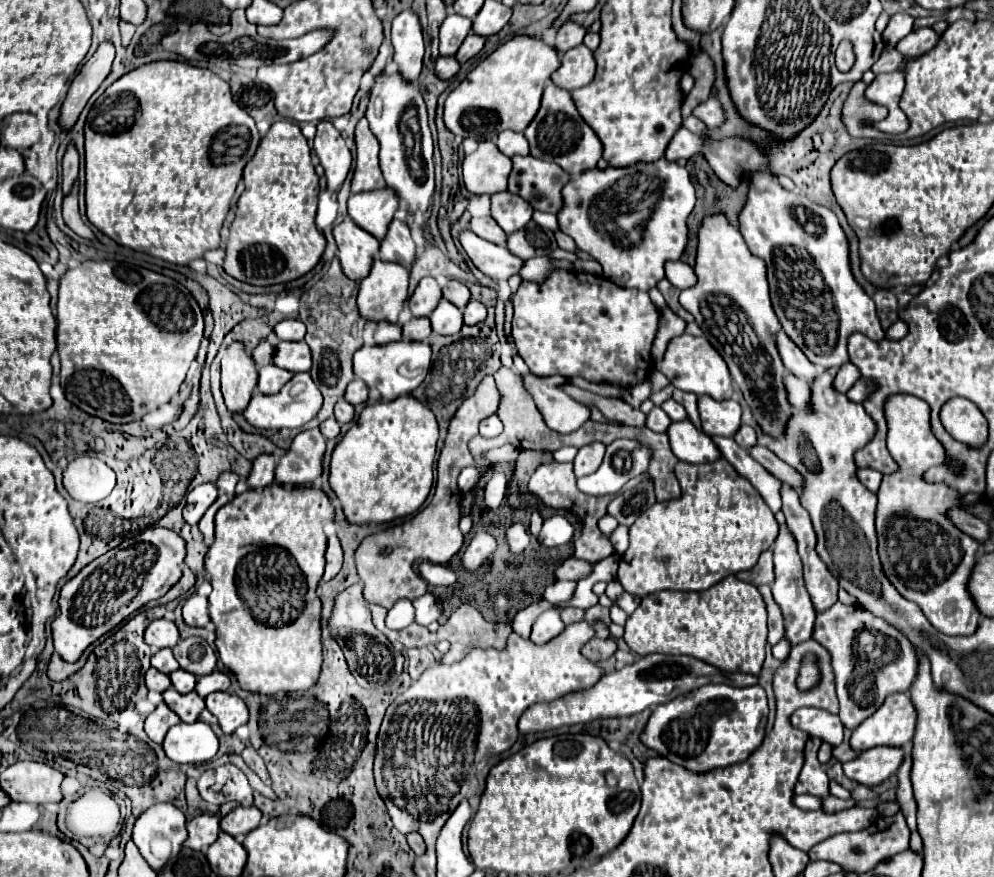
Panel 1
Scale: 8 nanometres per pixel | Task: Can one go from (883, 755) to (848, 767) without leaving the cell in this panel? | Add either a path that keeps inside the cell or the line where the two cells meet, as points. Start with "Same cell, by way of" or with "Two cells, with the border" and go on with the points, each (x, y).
Same cell, by way of (863, 765)

